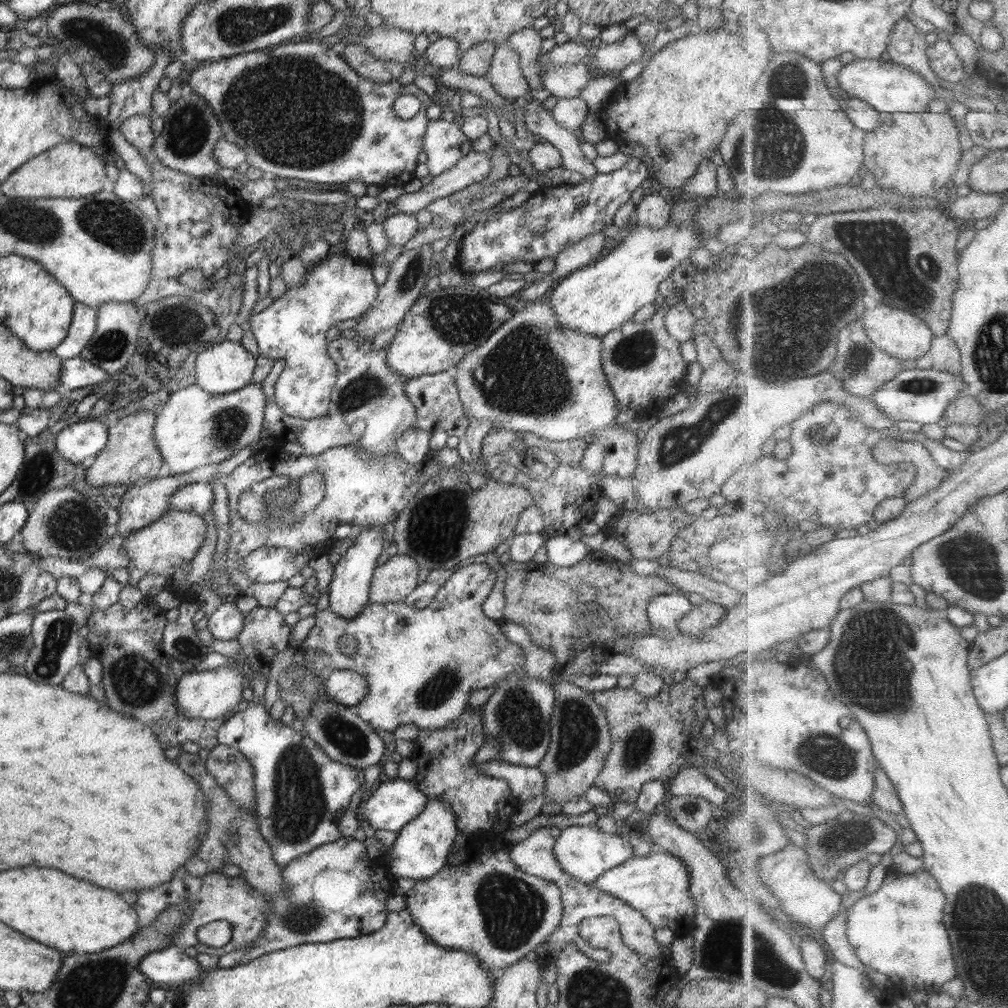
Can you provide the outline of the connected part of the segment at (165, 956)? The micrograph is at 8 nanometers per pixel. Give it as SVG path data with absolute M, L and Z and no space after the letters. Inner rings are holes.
M174 945L147 954L137 968L152 984L163 987L200 984L199 978L204 972L194 957Z

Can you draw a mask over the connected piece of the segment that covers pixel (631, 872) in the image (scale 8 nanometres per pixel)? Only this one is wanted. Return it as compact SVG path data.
M657 849L647 856L633 856L620 866L608 870L594 882L596 889L610 894L641 912L654 926L672 935L688 936L694 932L696 907L690 895L690 873L680 859Z

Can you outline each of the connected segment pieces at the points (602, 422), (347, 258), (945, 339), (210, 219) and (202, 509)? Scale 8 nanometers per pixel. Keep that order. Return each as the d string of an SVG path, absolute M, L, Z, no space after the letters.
M547 295L528 303L526 307L514 309L511 319L504 322L484 344L464 355L453 369L461 406L468 418L468 428L464 436L460 436L457 448L463 461L470 461L474 469L483 474L478 458L482 455L484 437L491 430L501 428L514 433L534 433L546 441L556 442L572 442L594 436L593 443L598 443L604 453L604 474L633 477L637 471L638 438L634 431L625 429L626 424L616 422L620 410L601 367L602 347L601 338L559 326Z
M337 254L322 258L322 262L312 273L305 275L294 289L288 289L267 308L254 314L250 319L250 328L261 355L285 360L284 371L275 383L276 405L288 416L303 420L313 420L325 416L329 410L331 393L337 382L337 364L326 350L326 331L342 320L352 320L370 308L376 300L378 285L374 283L372 268L349 254Z
M949 334L937 336L933 342L933 349L926 356L916 359L916 362L916 368L947 371L960 377L964 373L963 351L959 343Z
M152 158L152 187L148 194L159 211L153 219L155 245L151 252L152 266L166 279L176 279L188 269L200 269L212 276L225 265L229 250L239 237L239 228L246 222L252 206L228 182L212 182L209 178L193 178L164 166Z
M210 484L181 486L170 499L170 508L186 513L196 513L203 517L210 512L214 502L214 490Z

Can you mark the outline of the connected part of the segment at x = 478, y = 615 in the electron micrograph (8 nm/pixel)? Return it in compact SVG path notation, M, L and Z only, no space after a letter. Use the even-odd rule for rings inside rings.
M472 563L458 569L457 571L451 571L448 573L444 586L440 587L440 590L435 593L433 601L423 609L408 606L405 601L387 603L369 602L364 607L364 610L354 618L344 618L337 615L335 612L332 612L329 608L324 609L316 613L314 626L310 629L307 638L299 645L299 648L301 648L303 652L307 652L307 655L304 655L304 659L306 659L306 667L318 676L322 676L325 673L336 669L354 670L366 678L367 683L369 684L368 692L364 695L363 700L355 707L357 708L357 715L364 720L364 722L367 722L374 730L386 730L386 732L392 732L401 724L414 725L419 729L440 730L460 718L460 715L465 711L466 705L469 704L469 694L472 694L474 691L496 685L508 673L513 673L517 668L524 666L525 659L523 648L518 646L514 641L508 640L508 637L502 632L501 621L492 620L482 612L482 604L490 594L495 580L496 573L494 573L488 565ZM346 635L353 636L357 640L357 647L354 654L344 654L339 648L339 640Z

